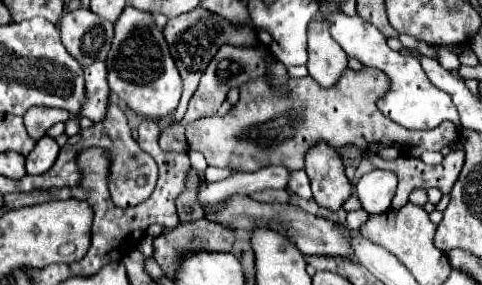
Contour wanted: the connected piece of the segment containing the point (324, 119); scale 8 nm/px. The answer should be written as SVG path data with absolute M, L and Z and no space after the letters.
M363 66L359 71L347 68L345 74L341 76L341 82L337 82L337 86L333 90L325 90L311 76L291 78L289 88L293 88L293 90L287 96L281 96L269 86L269 82L263 76L253 82L247 82L245 86L241 86L239 102L231 108L229 114L199 118L185 126L185 136L187 136L191 150L203 152L209 166L229 168L229 170L237 170L237 172L255 172L255 170L259 170L263 166L271 166L271 164L285 166L287 170L301 170L305 150L309 150L309 146L313 146L315 140L327 140L329 146L333 146L333 148L353 145L359 146L361 150L373 150L373 148L395 144L401 154L419 158L425 150L439 152L443 146L447 146L451 140L457 138L457 130L455 130L453 122L441 122L441 126L437 126L435 130L405 130L397 122L385 118L377 110L375 103L383 97L385 90L389 90L389 78L376 68Z

